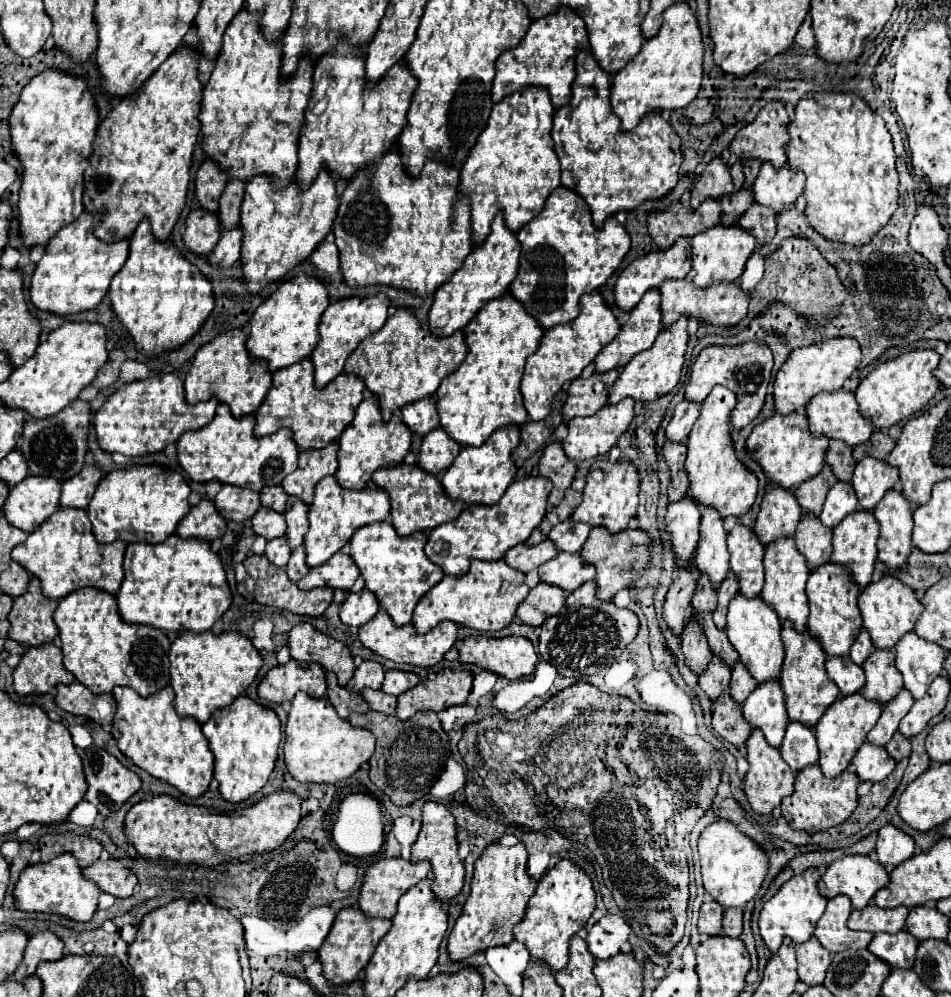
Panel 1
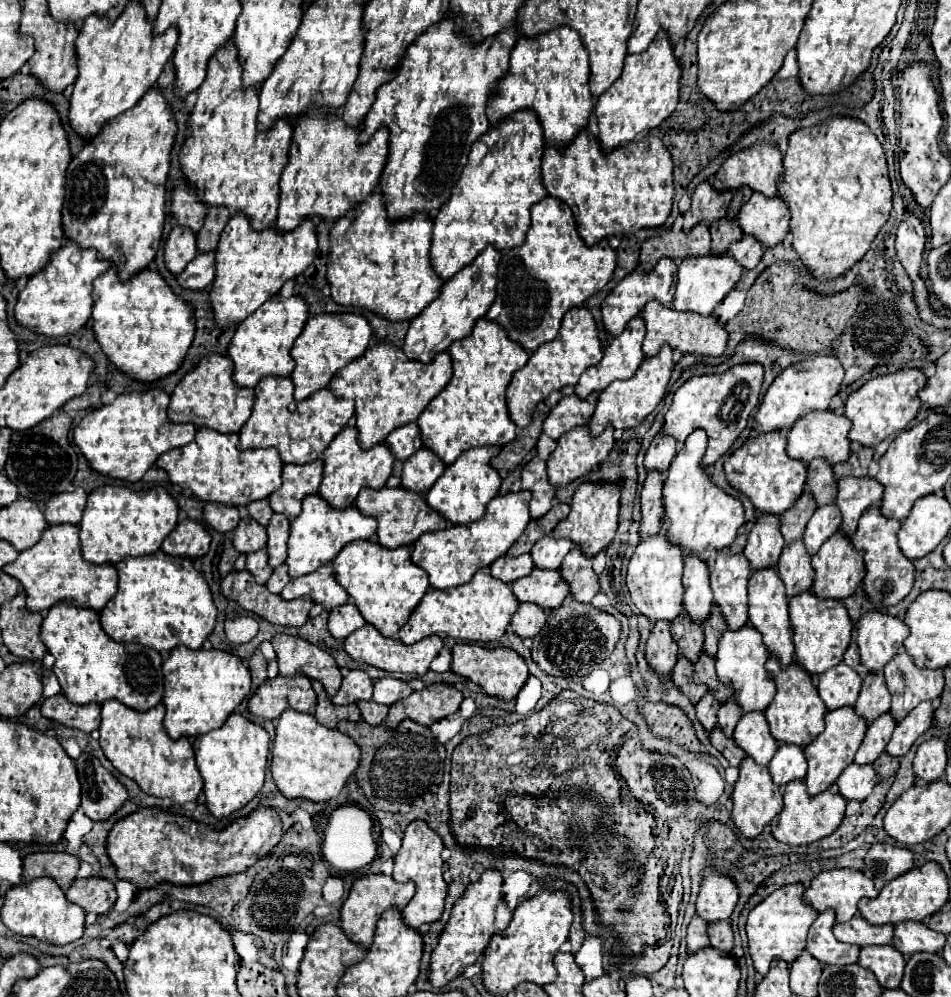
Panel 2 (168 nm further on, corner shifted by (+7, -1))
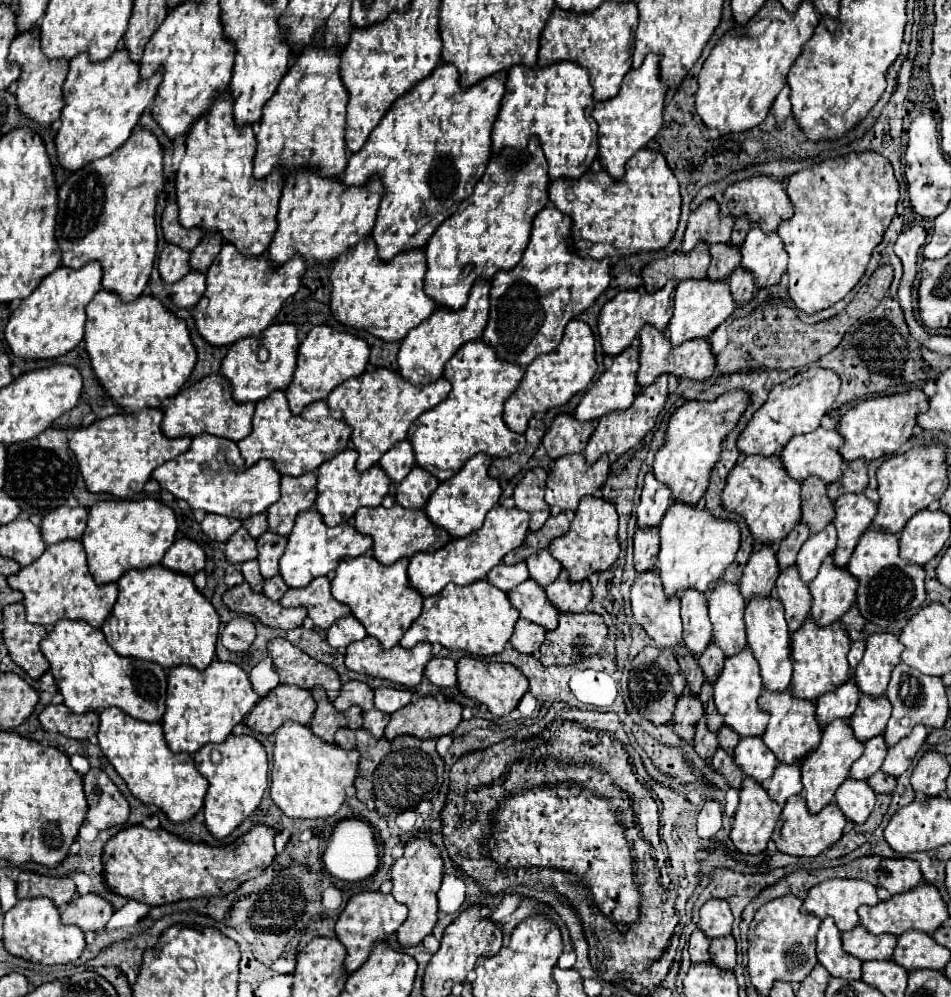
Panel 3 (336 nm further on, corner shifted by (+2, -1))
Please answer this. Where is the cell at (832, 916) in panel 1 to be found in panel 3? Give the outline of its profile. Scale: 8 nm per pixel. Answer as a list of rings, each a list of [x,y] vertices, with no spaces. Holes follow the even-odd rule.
[[[823,919],[817,931],[817,959],[831,973],[831,977],[847,981],[861,979],[861,961],[845,955],[841,947],[841,933],[837,931],[833,919]]]

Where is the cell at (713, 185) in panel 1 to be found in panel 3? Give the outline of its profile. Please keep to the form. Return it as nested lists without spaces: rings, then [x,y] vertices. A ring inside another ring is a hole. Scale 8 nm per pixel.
[[[709,199],[689,215],[681,253],[689,253],[697,243],[729,243],[733,219],[721,219],[719,205]]]

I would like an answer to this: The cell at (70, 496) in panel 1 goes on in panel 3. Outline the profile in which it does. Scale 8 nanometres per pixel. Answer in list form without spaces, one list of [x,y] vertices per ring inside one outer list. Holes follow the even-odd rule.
[[[57,507],[41,521],[41,537],[45,545],[55,545],[65,539],[81,539],[87,523],[87,509]]]

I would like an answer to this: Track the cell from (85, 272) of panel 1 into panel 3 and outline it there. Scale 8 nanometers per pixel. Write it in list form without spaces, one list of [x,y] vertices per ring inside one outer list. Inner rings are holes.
[[[87,263],[77,271],[59,267],[53,275],[47,275],[37,291],[21,301],[17,311],[11,313],[5,327],[5,341],[13,355],[37,361],[37,359],[55,359],[79,345],[85,329],[85,307],[93,295],[101,289],[101,265]]]

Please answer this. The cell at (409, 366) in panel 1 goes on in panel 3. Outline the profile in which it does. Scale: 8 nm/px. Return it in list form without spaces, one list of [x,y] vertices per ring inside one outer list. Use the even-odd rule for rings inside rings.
[[[375,369],[367,371],[357,379],[349,379],[335,387],[329,397],[327,405],[331,409],[331,415],[345,421],[353,433],[351,441],[355,451],[359,453],[357,459],[357,471],[367,471],[369,467],[377,465],[383,453],[387,453],[395,443],[407,439],[411,423],[425,411],[433,409],[437,403],[441,403],[447,393],[451,391],[449,381],[443,377],[431,385],[411,385],[409,381],[403,381],[397,373],[387,369]]]

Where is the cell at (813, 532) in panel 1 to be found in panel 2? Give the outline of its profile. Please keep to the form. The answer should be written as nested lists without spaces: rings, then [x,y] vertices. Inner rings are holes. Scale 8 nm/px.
[[[796,539],[784,547],[778,561],[778,573],[786,585],[788,597],[794,597],[812,587],[814,569],[810,565],[810,559],[812,557],[808,555],[802,539]]]

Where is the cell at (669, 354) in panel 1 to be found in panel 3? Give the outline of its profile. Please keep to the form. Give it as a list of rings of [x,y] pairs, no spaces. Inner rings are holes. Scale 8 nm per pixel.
[[[663,375],[661,379],[657,379],[657,383],[653,383],[653,387],[647,387],[641,395],[637,395],[635,403],[633,403],[633,407],[629,407],[629,411],[617,411],[617,415],[607,415],[605,419],[597,421],[597,429],[591,435],[587,449],[583,453],[587,463],[593,465],[605,453],[623,455],[629,449],[633,449],[655,427],[657,415],[665,407],[665,401],[667,401],[667,375]]]

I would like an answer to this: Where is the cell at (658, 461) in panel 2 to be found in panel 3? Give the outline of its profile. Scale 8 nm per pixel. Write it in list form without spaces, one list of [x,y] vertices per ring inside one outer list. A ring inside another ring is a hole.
[[[649,473],[645,477],[641,503],[637,507],[637,527],[641,529],[659,527],[667,509],[669,509],[669,491],[665,491],[665,487],[661,487],[661,483],[653,479],[653,473]]]

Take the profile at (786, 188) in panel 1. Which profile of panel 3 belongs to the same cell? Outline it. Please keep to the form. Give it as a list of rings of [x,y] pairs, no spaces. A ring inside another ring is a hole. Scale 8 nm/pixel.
[[[751,227],[745,243],[741,245],[741,267],[755,279],[755,289],[777,285],[787,269],[785,247],[781,247],[779,235],[761,235],[757,227]]]

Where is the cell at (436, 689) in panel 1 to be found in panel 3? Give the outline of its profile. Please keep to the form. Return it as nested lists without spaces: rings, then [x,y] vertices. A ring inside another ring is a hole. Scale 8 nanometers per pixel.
[[[421,697],[419,701],[413,701],[405,705],[401,711],[391,715],[389,725],[385,727],[385,739],[393,741],[399,735],[413,735],[417,739],[437,739],[443,735],[451,735],[461,723],[461,711],[463,707],[455,701],[447,701],[447,699],[437,701],[435,697]]]

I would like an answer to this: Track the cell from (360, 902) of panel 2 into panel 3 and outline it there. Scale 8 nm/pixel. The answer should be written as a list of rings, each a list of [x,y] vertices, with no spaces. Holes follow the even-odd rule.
[[[363,891],[363,893],[357,893],[353,895],[345,909],[341,911],[339,915],[339,921],[335,925],[335,935],[337,939],[345,945],[347,949],[347,957],[345,957],[345,973],[353,973],[357,971],[369,957],[375,941],[385,941],[389,939],[389,935],[393,935],[401,923],[407,919],[407,907],[397,903],[393,899],[393,895],[383,895],[379,891]]]

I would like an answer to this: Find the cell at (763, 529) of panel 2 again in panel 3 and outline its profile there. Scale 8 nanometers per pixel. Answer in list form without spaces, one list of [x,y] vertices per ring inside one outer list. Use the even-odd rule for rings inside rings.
[[[763,545],[751,553],[749,563],[743,569],[743,577],[739,581],[739,591],[745,601],[751,601],[755,595],[769,597],[773,593],[775,581],[781,569],[777,565],[775,549],[771,545]]]

